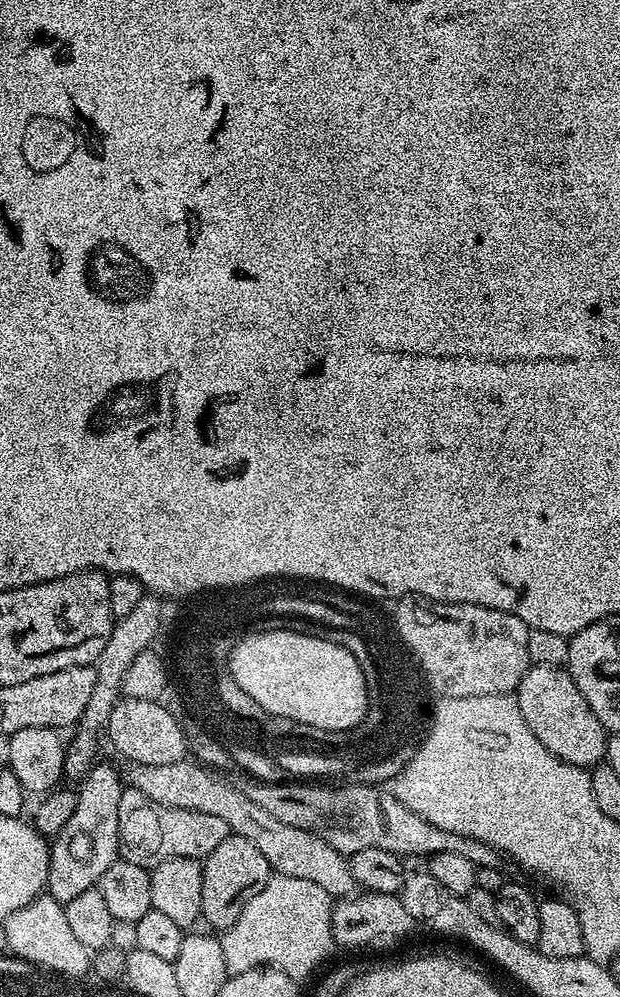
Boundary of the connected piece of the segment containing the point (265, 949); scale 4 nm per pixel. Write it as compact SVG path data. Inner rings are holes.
M273 875L268 884L238 914L238 922L230 926L219 937L222 946L222 954L226 958L226 966L231 969L249 969L251 967L267 966L286 970L294 976L303 976L304 972L310 976L331 952L334 952L332 938L332 906L333 901L323 894L311 896L309 889L301 884L298 878L289 876Z

